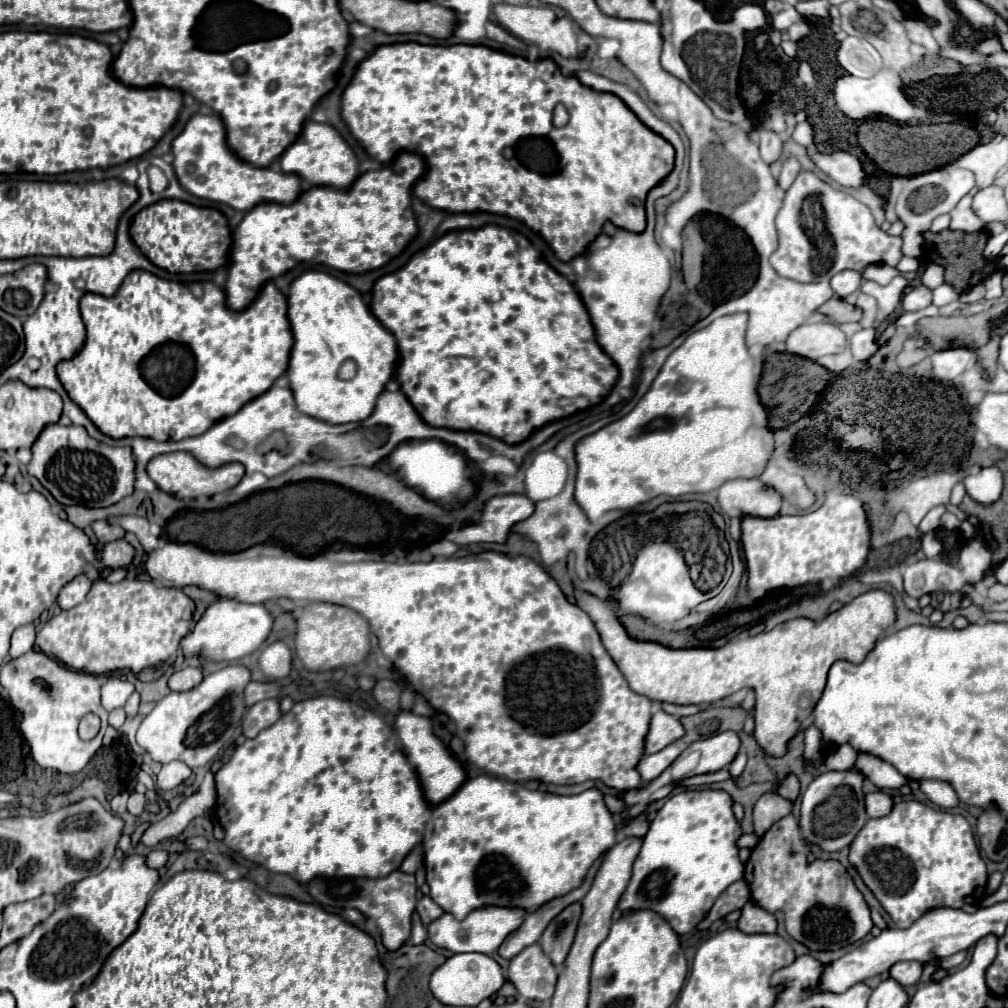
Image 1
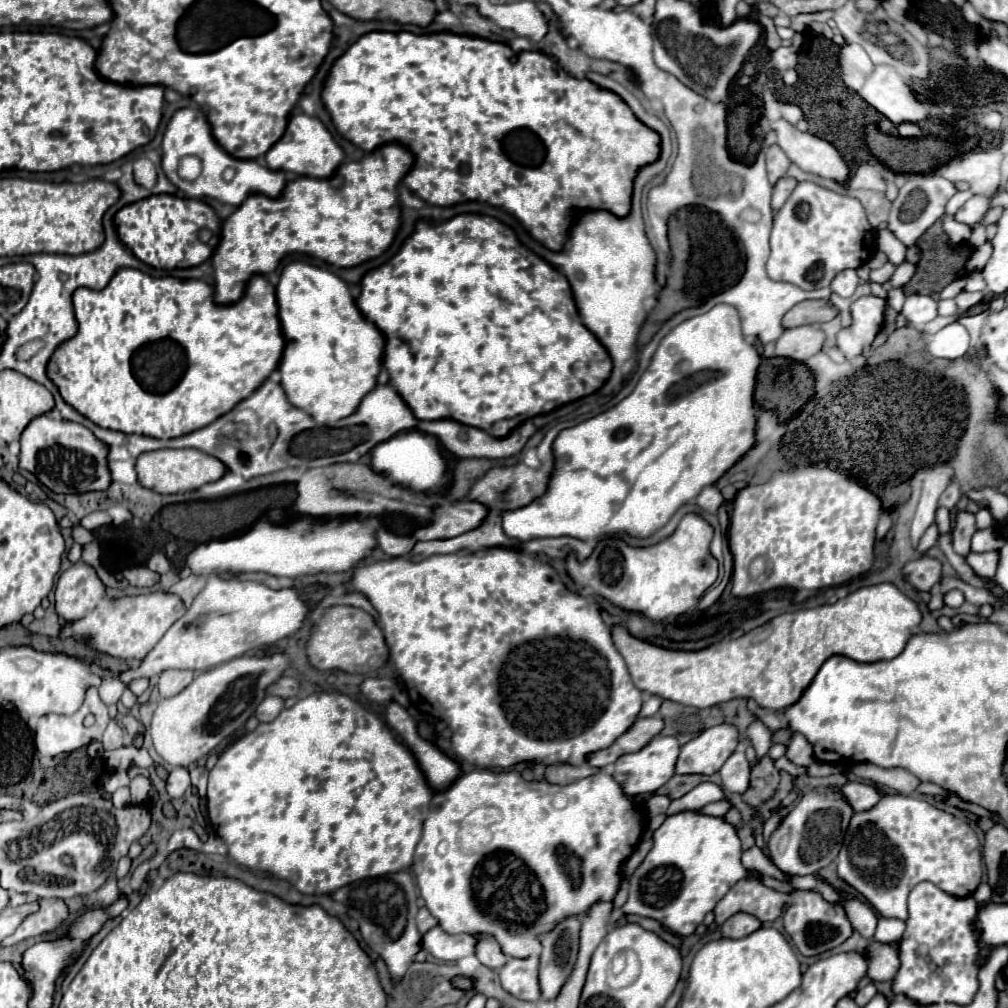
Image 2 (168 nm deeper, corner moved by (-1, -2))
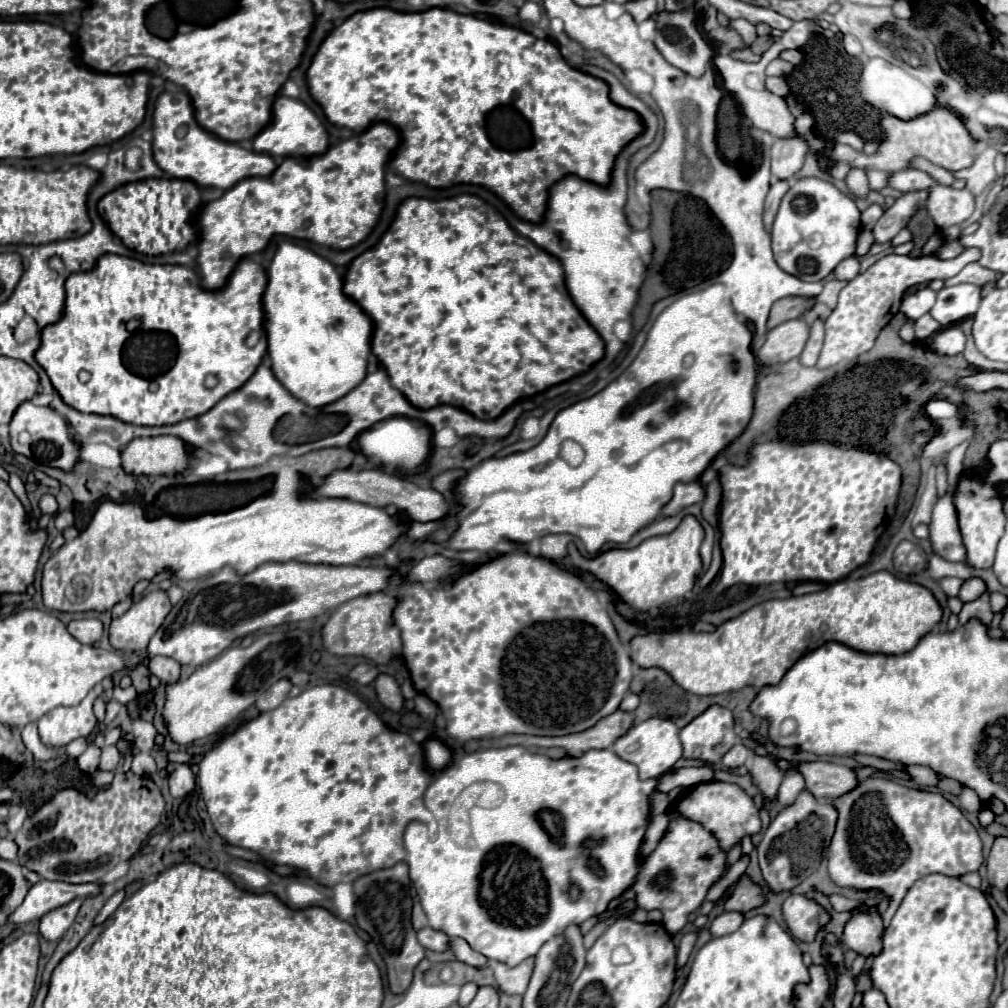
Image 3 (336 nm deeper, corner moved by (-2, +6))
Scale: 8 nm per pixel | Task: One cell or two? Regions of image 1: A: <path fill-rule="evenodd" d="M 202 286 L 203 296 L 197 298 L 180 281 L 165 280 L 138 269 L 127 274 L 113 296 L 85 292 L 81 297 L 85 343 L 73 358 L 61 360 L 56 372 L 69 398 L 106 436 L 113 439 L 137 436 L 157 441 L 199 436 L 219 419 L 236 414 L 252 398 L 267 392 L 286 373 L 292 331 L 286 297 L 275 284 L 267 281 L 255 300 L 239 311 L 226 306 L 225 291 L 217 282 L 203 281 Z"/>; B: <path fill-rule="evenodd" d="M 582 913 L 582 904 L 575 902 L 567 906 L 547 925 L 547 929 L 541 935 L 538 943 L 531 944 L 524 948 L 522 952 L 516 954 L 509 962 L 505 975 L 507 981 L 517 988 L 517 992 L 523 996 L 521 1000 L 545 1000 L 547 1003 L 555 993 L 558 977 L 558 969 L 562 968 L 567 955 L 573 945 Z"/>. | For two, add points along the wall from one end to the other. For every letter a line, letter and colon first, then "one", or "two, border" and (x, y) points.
A: one
B: two, border (538, 942), (551, 964), (557, 969)

